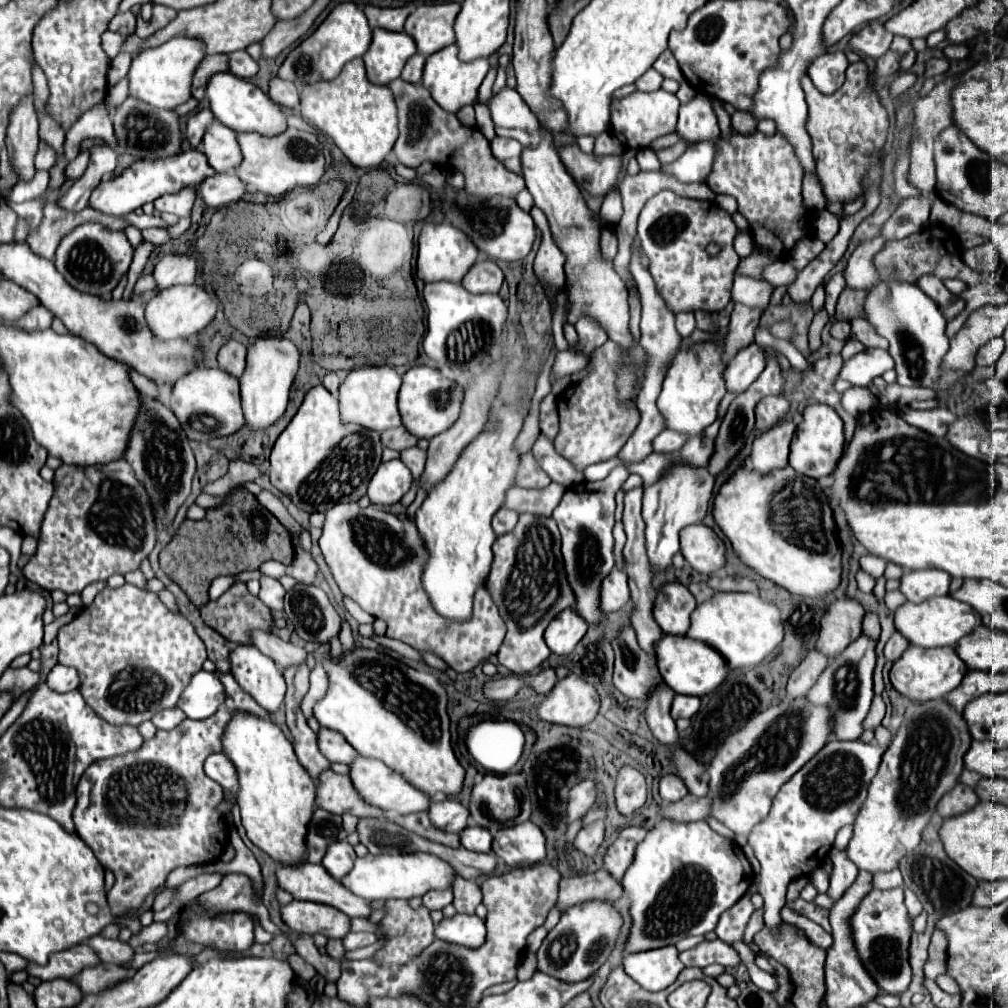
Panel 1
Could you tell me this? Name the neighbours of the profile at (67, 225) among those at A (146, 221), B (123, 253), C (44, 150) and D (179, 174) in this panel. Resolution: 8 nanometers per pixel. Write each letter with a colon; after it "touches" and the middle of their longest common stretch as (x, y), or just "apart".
A: touches (126, 220)
B: touches (82, 224)
C: apart
D: touches (104, 212)

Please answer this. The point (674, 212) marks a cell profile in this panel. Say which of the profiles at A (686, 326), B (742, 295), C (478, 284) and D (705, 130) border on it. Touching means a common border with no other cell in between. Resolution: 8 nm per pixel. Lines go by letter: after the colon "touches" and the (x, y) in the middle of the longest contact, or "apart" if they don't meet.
A: touches (684, 311)
B: touches (732, 284)
C: apart
D: apart

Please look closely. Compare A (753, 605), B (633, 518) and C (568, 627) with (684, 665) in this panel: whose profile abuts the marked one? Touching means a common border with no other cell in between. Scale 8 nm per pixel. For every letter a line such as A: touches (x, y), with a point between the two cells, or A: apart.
A: touches (709, 646)
B: touches (656, 645)
C: apart

